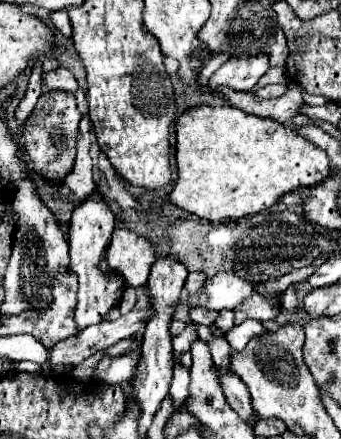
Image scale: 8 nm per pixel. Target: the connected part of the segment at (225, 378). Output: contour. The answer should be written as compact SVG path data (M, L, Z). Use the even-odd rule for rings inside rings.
M216 369L218 371L218 377L220 377L220 383L222 383L222 389L224 389L224 395L228 399L228 405L246 421L246 423L256 423L254 421L254 409L252 409L252 401L250 401L250 393L246 389L246 385L242 385L240 377L232 375L232 373L226 373L222 369Z

